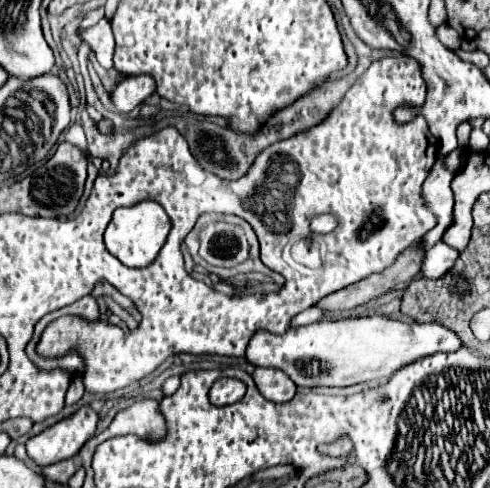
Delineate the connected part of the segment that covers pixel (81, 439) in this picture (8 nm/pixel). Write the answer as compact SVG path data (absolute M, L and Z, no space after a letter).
M82 406L72 416L60 420L58 424L46 428L38 436L26 442L28 456L38 466L56 464L78 454L88 438L94 436L98 424L98 414L90 406Z

